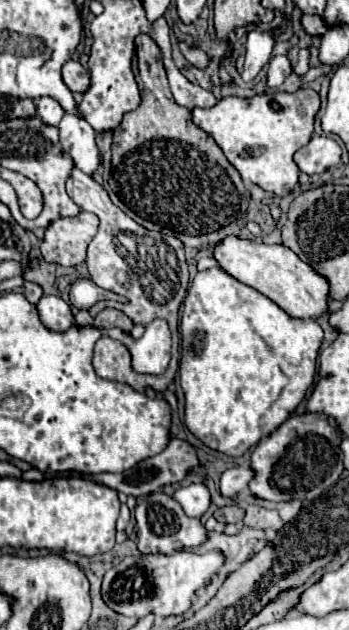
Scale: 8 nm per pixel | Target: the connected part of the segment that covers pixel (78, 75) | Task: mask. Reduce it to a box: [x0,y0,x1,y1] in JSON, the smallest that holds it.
[62,61,90,91]

